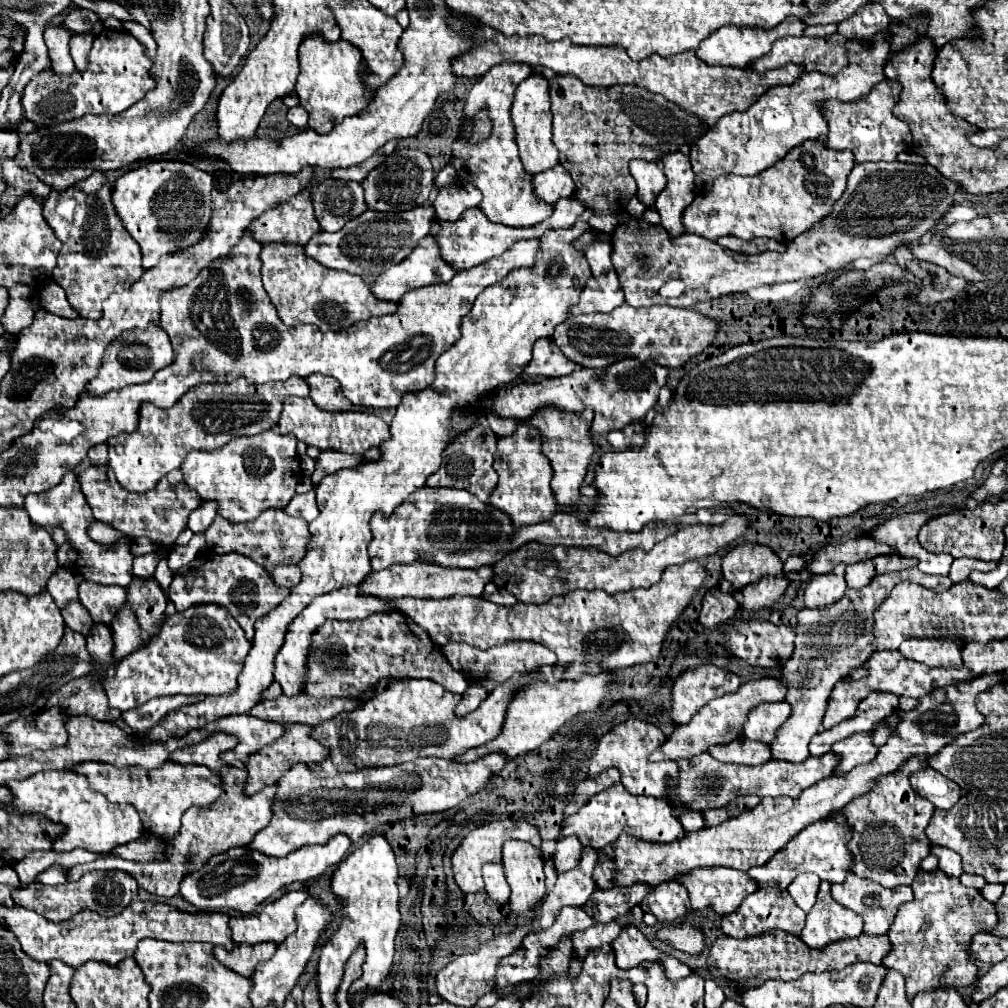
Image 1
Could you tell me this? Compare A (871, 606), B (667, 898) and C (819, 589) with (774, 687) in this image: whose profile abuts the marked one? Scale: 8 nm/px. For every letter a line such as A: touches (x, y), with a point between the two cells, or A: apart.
A: touches (784, 687)
B: apart
C: apart

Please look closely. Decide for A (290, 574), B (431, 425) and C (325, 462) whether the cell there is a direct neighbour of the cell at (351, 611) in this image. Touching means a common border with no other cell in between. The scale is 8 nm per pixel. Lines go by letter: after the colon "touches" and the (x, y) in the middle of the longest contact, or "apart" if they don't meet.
A: apart
B: touches (298, 616)
C: apart

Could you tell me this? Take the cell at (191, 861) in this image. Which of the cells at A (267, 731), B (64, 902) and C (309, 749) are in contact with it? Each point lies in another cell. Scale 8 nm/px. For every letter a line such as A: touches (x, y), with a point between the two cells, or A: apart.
A: touches (235, 766)
B: touches (121, 871)
C: touches (244, 783)

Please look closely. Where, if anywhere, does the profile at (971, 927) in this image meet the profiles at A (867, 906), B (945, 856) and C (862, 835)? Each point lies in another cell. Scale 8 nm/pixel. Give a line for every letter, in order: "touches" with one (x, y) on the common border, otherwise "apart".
A: touches (900, 905)
B: touches (947, 875)
C: touches (915, 877)

